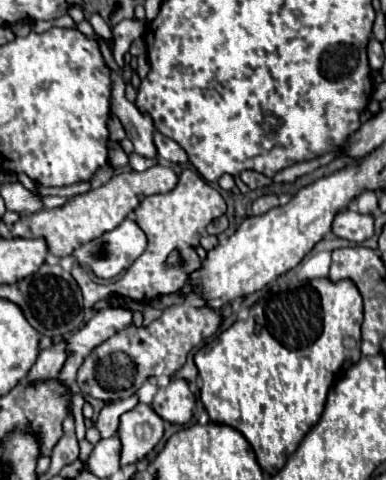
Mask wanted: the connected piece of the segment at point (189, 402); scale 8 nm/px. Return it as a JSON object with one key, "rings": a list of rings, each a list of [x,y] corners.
{"rings":[[[171,378],[167,386],[159,386],[151,408],[171,424],[187,424],[191,420],[195,406],[195,396],[189,384],[179,378]]]}

